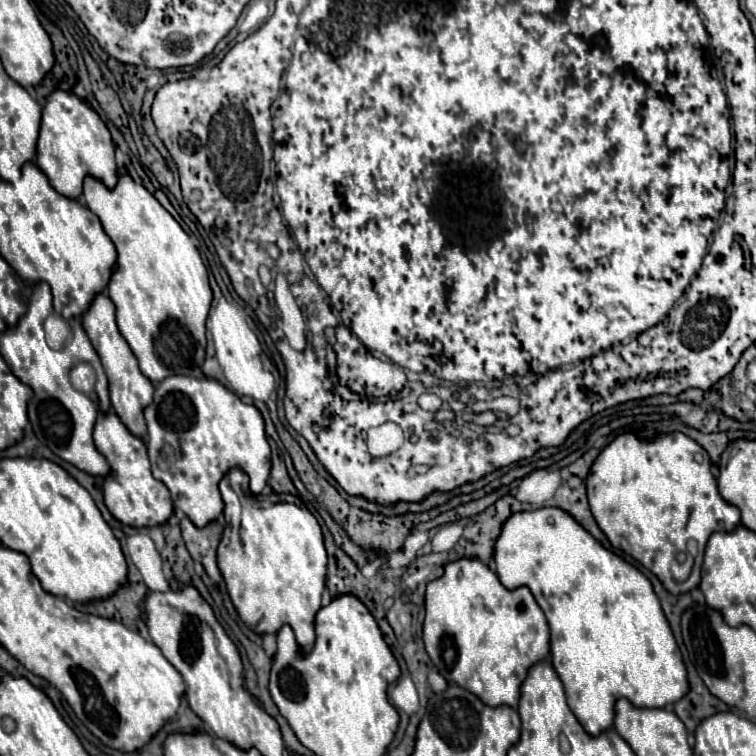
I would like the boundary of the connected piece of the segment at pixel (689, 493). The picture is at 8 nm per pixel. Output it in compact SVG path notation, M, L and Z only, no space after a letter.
M679 431L665 433L655 439L639 439L635 433L623 433L615 437L615 441L611 441L599 453L599 457L595 459L589 471L587 497L589 497L591 513L599 529L609 539L609 543L615 549L631 555L645 569L657 575L663 587L673 595L687 593L699 585L697 573L683 583L677 583L673 579L671 563L675 561L677 551L685 551L689 539L699 541L703 547L711 533L733 531L739 525L739 509L725 503L717 491L717 481L711 473L711 461L709 461L707 451L699 443L695 443L693 439L689 439L687 435Z

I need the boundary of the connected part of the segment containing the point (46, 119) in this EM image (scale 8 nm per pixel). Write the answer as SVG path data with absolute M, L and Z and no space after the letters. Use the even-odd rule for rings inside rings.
M53 91L47 97L47 105L43 109L41 119L41 135L37 143L35 165L47 175L53 189L69 199L81 197L85 177L95 177L109 189L113 189L119 181L115 145L109 135L109 129L85 101L65 91Z

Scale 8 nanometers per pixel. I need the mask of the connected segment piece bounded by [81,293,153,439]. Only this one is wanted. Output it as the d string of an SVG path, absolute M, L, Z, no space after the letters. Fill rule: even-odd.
M97 295L95 301L91 303L89 311L83 315L83 329L89 335L95 351L101 357L101 363L105 367L107 379L109 379L109 391L111 391L111 403L113 403L113 411L117 413L117 417L121 419L121 423L139 439L145 439L147 435L147 425L143 419L143 411L145 407L149 407L149 403L153 401L153 383L139 371L139 363L137 357L133 355L131 347L125 343L123 335L117 329L115 323L115 307L111 303L111 299L107 295Z

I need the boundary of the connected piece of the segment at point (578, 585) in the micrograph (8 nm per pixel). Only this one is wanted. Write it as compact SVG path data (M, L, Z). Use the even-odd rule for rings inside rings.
M557 507L515 513L495 543L497 577L507 589L529 587L551 629L551 663L563 681L567 703L589 735L613 727L615 703L625 697L635 707L665 709L689 693L687 669L673 631L649 579L613 551L601 547L571 515Z

